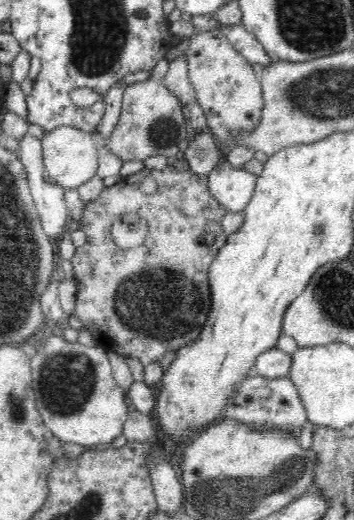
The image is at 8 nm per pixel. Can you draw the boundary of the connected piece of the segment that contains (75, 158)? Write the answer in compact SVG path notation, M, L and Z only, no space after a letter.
M69 127L56 128L51 133L44 133L41 143L46 171L62 189L78 189L83 183L97 175L99 155L96 141L90 132Z

